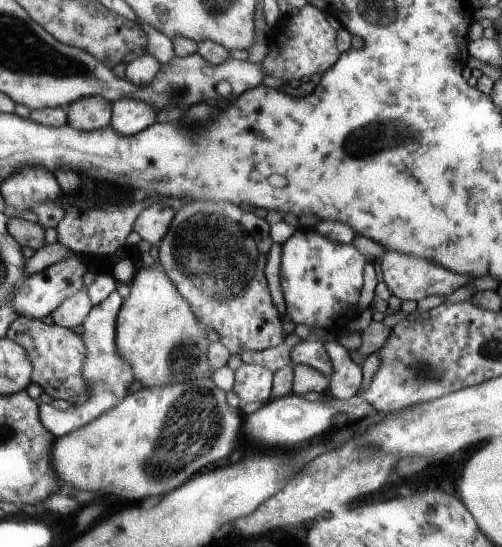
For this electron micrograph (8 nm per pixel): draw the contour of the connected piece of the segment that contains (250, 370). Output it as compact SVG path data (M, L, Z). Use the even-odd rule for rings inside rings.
M244 363L235 372L232 390L244 403L256 402L265 404L273 398L273 382L275 372L260 364Z

